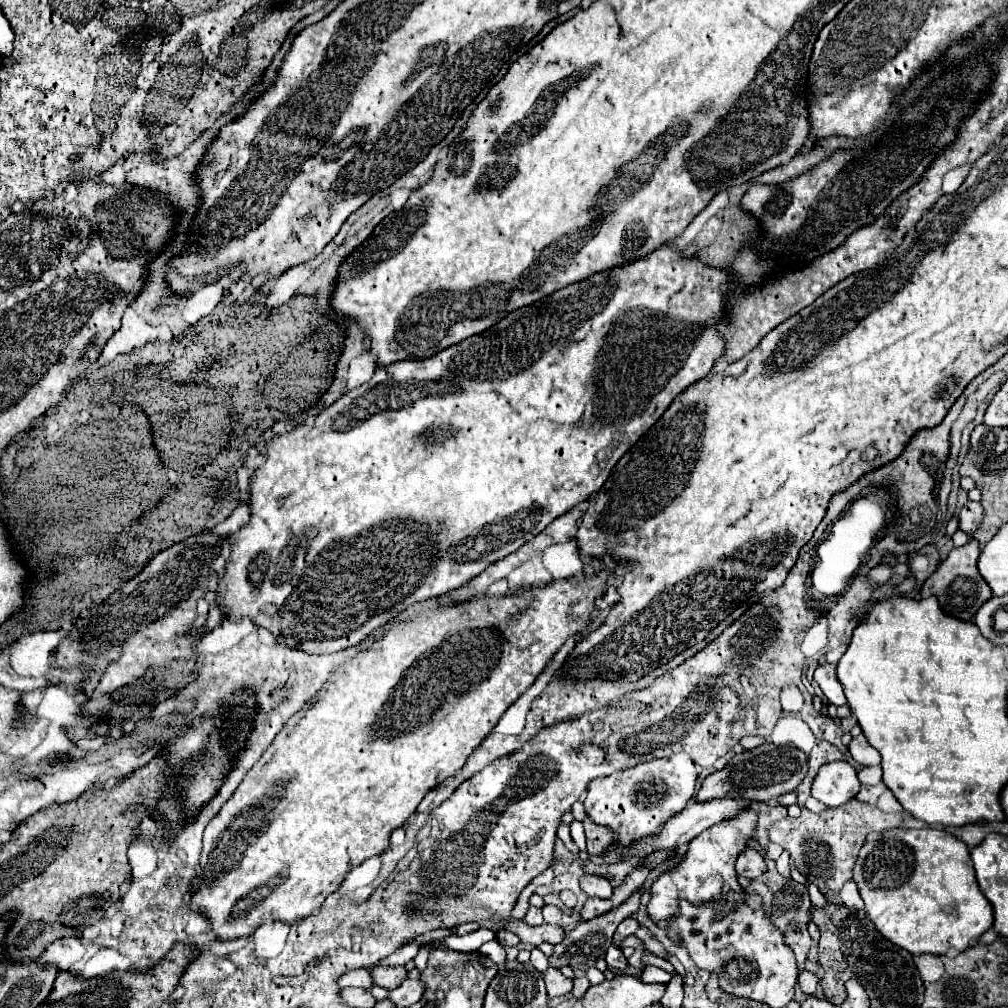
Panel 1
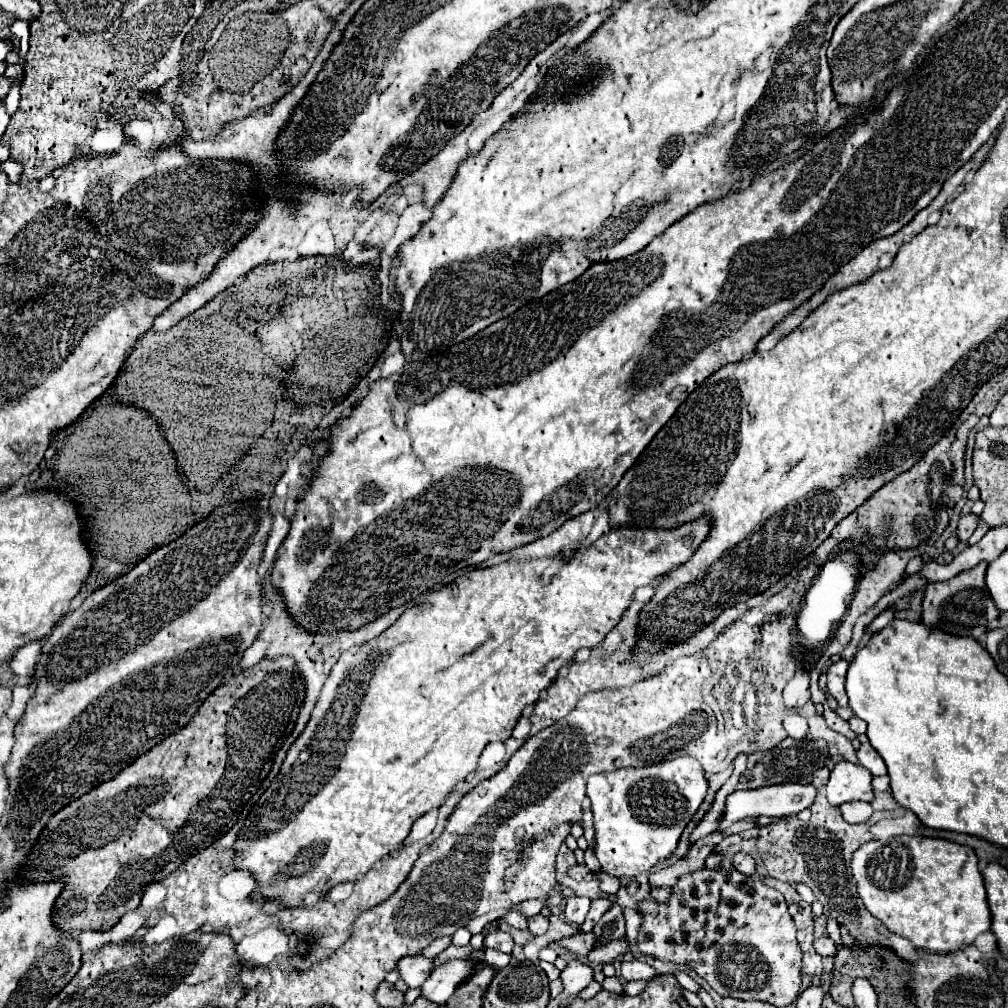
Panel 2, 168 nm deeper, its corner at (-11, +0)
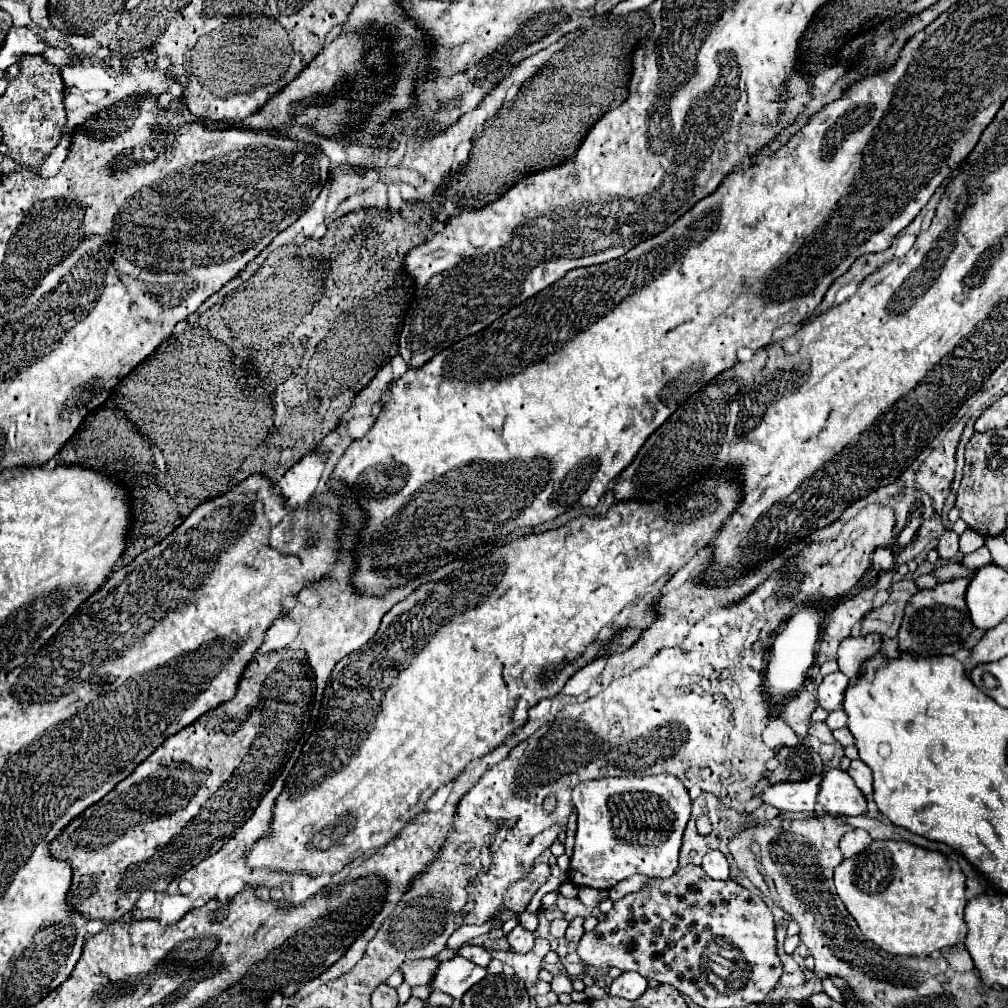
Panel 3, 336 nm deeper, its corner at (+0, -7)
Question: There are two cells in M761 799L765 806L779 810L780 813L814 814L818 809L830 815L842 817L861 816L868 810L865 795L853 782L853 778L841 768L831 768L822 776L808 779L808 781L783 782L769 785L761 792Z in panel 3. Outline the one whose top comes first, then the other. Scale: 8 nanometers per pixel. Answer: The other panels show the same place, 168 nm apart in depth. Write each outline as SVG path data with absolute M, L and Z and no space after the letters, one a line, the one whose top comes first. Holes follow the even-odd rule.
M831 768L824 772L816 800L819 811L833 816L861 816L868 810L865 795L847 771L841 768Z
M822 776L808 781L783 782L769 785L761 792L765 806L779 810L780 813L814 814L818 810L816 795Z

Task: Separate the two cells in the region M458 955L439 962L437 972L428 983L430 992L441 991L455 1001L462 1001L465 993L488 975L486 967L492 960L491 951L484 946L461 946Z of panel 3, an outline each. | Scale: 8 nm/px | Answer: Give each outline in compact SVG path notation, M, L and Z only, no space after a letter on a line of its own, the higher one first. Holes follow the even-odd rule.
M467 945L461 946L458 950L459 955L469 959L469 962L475 963L481 967L487 967L492 960L491 951L484 946Z
M462 955L439 962L437 972L428 983L430 992L441 991L455 1001L462 1001L465 993L488 975L485 967L469 962Z

